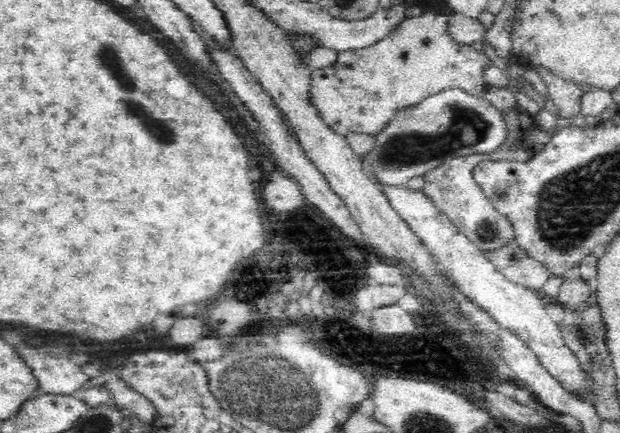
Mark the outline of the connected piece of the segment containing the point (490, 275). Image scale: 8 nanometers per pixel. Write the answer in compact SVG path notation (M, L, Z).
M406 185L386 187L383 192L398 214L406 220L410 229L430 248L432 256L447 276L453 279L457 289L472 302L483 307L498 326L515 333L535 354L541 366L572 395L582 401L594 404L596 390L590 373L582 369L580 360L569 347L566 347L559 326L546 311L546 302L536 297L530 288L510 282L496 271L494 264L486 259L485 252L467 240L442 213L438 213L429 199L419 191Z

